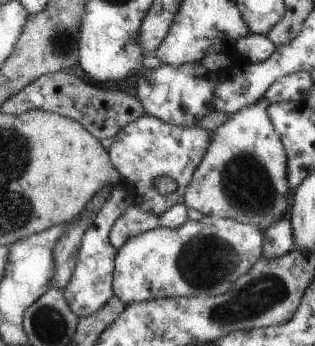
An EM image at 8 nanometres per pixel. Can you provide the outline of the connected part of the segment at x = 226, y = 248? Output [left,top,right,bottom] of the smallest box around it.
[113,216,264,306]

